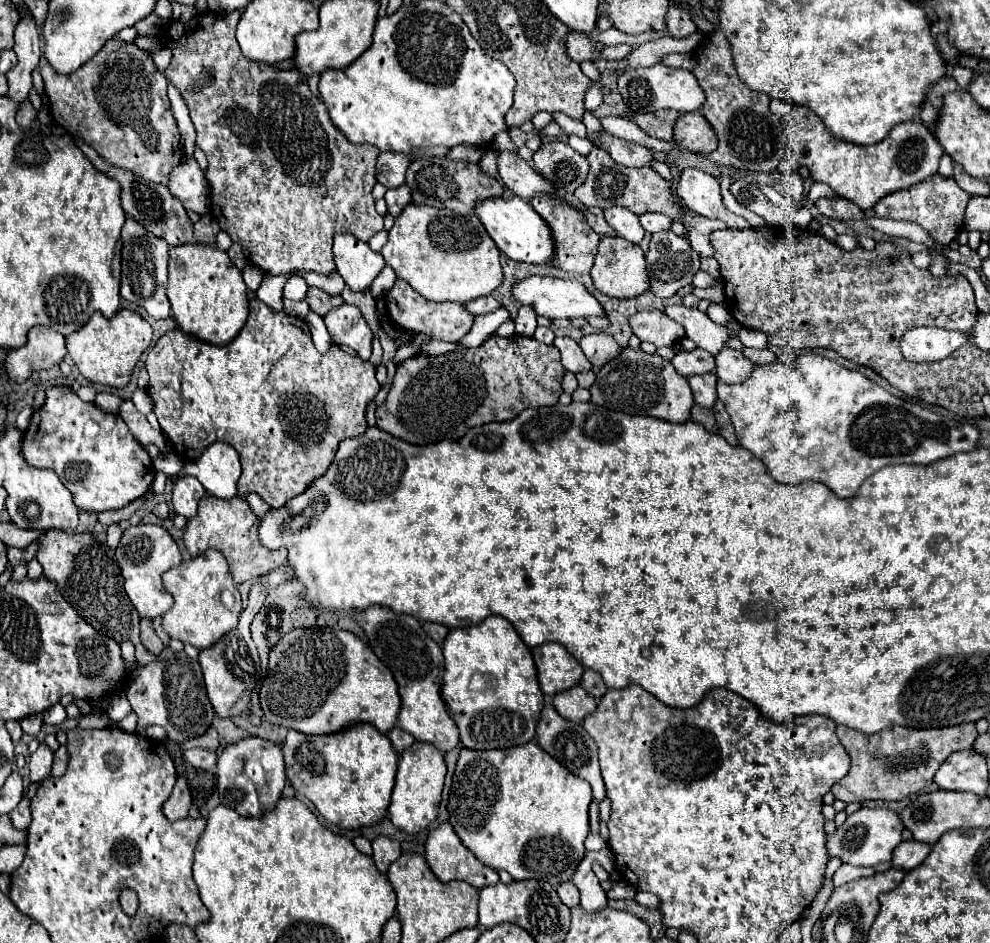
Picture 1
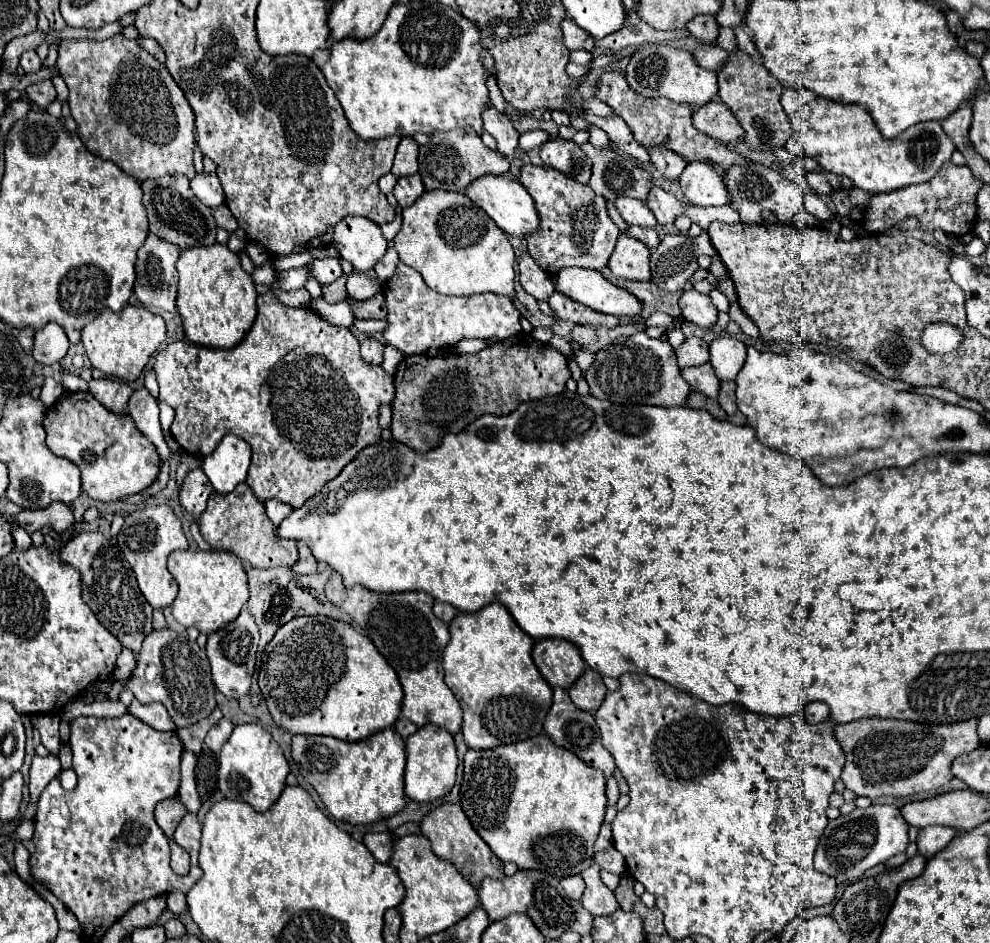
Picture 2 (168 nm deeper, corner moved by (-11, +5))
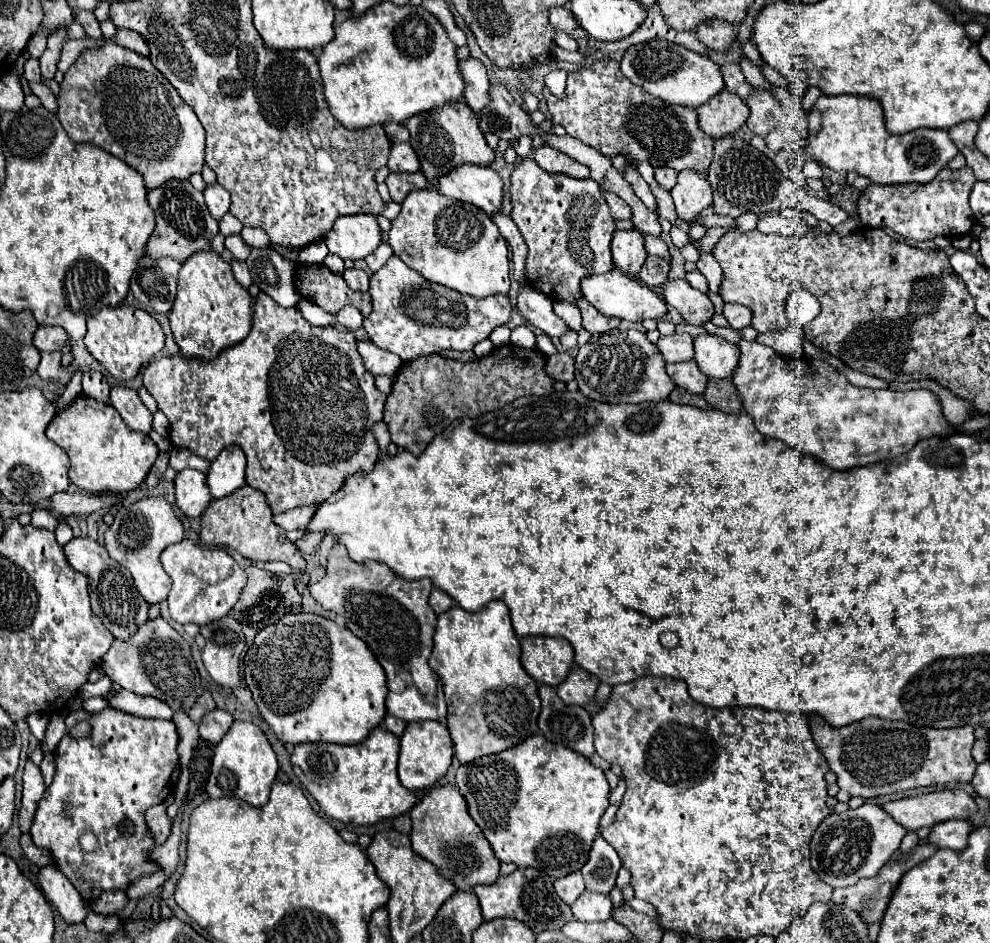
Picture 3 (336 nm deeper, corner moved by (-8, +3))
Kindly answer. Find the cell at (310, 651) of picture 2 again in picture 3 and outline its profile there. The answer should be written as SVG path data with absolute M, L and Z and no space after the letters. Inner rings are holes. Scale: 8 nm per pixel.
M287 613L281 617L281 621L261 629L243 659L243 679L251 689L261 717L269 723L275 737L285 745L319 741L355 745L361 743L387 715L385 671L369 647L359 637L349 633L349 629L311 613Z

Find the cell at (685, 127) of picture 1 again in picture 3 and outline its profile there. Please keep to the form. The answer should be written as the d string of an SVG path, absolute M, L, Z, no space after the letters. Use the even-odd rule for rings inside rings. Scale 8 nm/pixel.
M723 89L707 103L697 107L697 113L701 129L713 139L717 139L741 129L741 125L749 117L749 107L739 95Z

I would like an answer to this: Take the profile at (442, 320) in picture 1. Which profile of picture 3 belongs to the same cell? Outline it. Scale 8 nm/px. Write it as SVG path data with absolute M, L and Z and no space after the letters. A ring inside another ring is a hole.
M395 255L371 275L369 295L373 311L363 319L369 341L399 355L403 361L445 349L471 351L479 341L487 339L495 327L505 325L511 315L507 295L489 295L485 299L461 295L439 283L429 283Z

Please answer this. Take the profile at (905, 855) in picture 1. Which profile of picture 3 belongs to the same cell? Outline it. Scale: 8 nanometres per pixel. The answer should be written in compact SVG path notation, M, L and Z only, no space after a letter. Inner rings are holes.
M945 821L933 827L929 835L929 843L937 845L939 849L947 847L953 851L963 851L969 843L971 831L973 831L973 825L969 821Z

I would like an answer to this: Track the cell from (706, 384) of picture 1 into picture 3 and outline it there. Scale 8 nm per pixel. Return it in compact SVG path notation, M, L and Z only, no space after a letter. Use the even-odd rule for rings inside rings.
M683 361L683 363L671 363L665 367L667 375L675 381L677 387L687 389L689 393L703 393L705 385L707 385L707 377L701 373L701 369L697 367L697 363L691 361Z

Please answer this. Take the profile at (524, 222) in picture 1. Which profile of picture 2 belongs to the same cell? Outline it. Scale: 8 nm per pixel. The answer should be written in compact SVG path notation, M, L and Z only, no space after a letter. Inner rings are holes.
M486 175L484 179L476 179L476 183L472 183L466 189L466 195L480 209L484 209L506 235L520 237L520 239L528 239L530 235L534 235L540 229L540 217L538 217L538 211L534 207L532 197L528 195L528 191L518 181L510 179L508 175L504 175L504 177Z

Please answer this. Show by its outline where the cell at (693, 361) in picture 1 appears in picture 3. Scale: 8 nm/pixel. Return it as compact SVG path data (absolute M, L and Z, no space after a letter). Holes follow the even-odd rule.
M673 333L669 337L659 337L657 347L663 355L663 359L667 363L681 363L681 361L689 361L693 359L695 351L693 351L693 337L683 333Z

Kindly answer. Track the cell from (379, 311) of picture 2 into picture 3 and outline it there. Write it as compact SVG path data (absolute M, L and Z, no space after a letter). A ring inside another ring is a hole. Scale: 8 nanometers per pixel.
M301 265L297 267L295 287L299 295L319 305L323 311L337 315L341 307L351 303L361 311L363 317L371 313L369 293L355 293L347 287L345 279L337 273L331 273L325 265Z

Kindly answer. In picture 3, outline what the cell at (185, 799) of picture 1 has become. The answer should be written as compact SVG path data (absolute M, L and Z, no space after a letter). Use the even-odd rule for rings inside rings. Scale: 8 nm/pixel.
M165 805L149 807L145 813L145 823L147 823L149 831L153 833L155 845L163 845L167 841L167 837L171 835L171 821L165 813Z

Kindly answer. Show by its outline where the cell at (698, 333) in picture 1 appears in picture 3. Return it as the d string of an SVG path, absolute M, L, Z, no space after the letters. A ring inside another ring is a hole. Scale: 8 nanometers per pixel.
M667 279L663 285L663 299L673 305L673 309L677 309L687 323L695 327L707 323L715 313L709 297L703 291L691 287L687 279Z

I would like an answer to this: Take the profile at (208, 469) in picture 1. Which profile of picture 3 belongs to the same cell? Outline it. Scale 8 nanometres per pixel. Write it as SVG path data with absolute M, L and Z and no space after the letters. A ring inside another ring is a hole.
M237 445L225 447L219 457L211 463L207 483L213 499L231 495L235 489L245 485L245 453Z

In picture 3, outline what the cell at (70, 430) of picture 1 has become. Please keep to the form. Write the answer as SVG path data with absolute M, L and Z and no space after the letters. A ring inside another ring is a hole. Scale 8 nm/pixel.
M87 395L77 397L65 411L57 413L47 427L47 437L67 453L71 483L95 495L107 489L113 493L137 489L159 455L159 449L149 435L133 433L111 405L99 403Z

